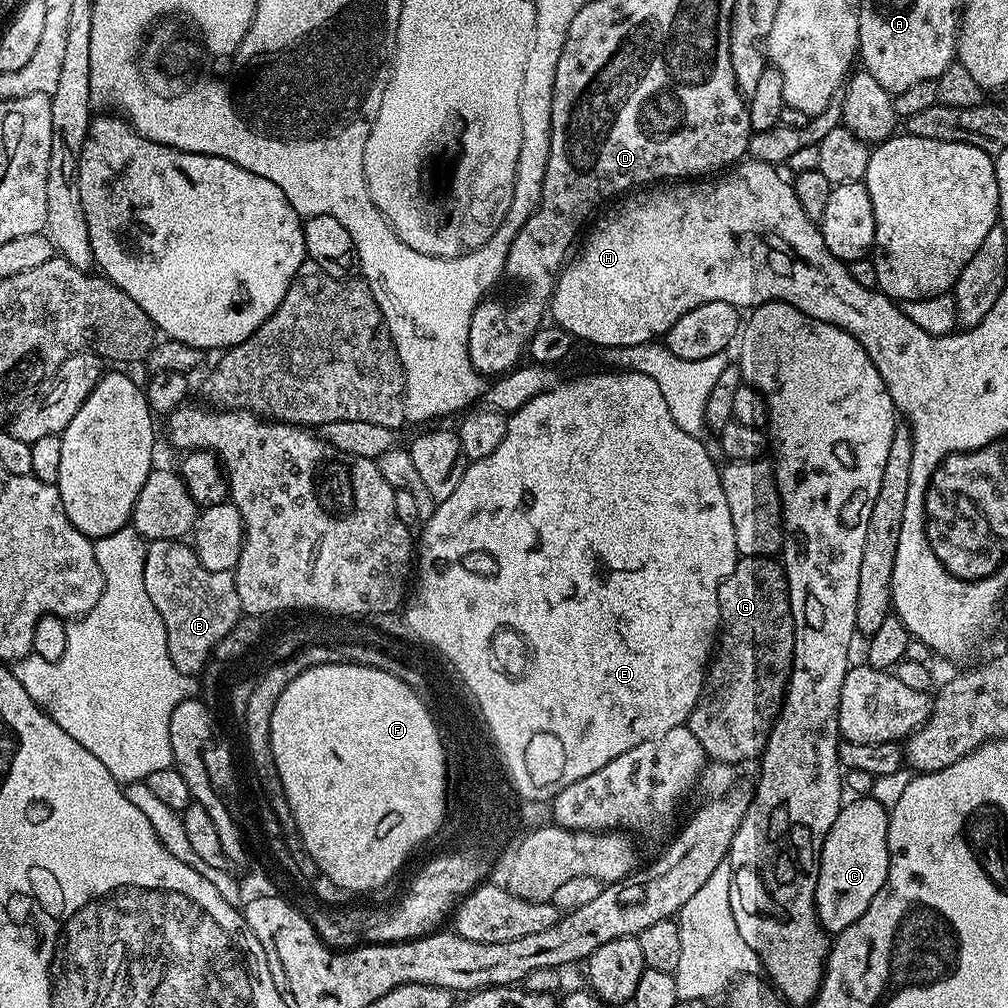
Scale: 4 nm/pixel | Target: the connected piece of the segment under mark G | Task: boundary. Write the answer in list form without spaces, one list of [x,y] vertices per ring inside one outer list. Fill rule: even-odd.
[[[740,556],[732,573],[720,583],[718,590],[718,610],[720,611],[720,627],[718,629],[718,643],[714,648],[707,673],[704,677],[704,685],[698,694],[698,702],[694,710],[688,716],[686,727],[692,731],[694,738],[702,742],[702,750],[709,761],[729,766],[744,764],[747,760],[755,761],[763,757],[764,747],[768,741],[768,732],[784,704],[784,693],[788,690],[788,675],[792,673],[792,659],[794,658],[794,618],[790,608],[790,594],[788,593],[788,576],[784,572],[781,561],[770,556]]]

